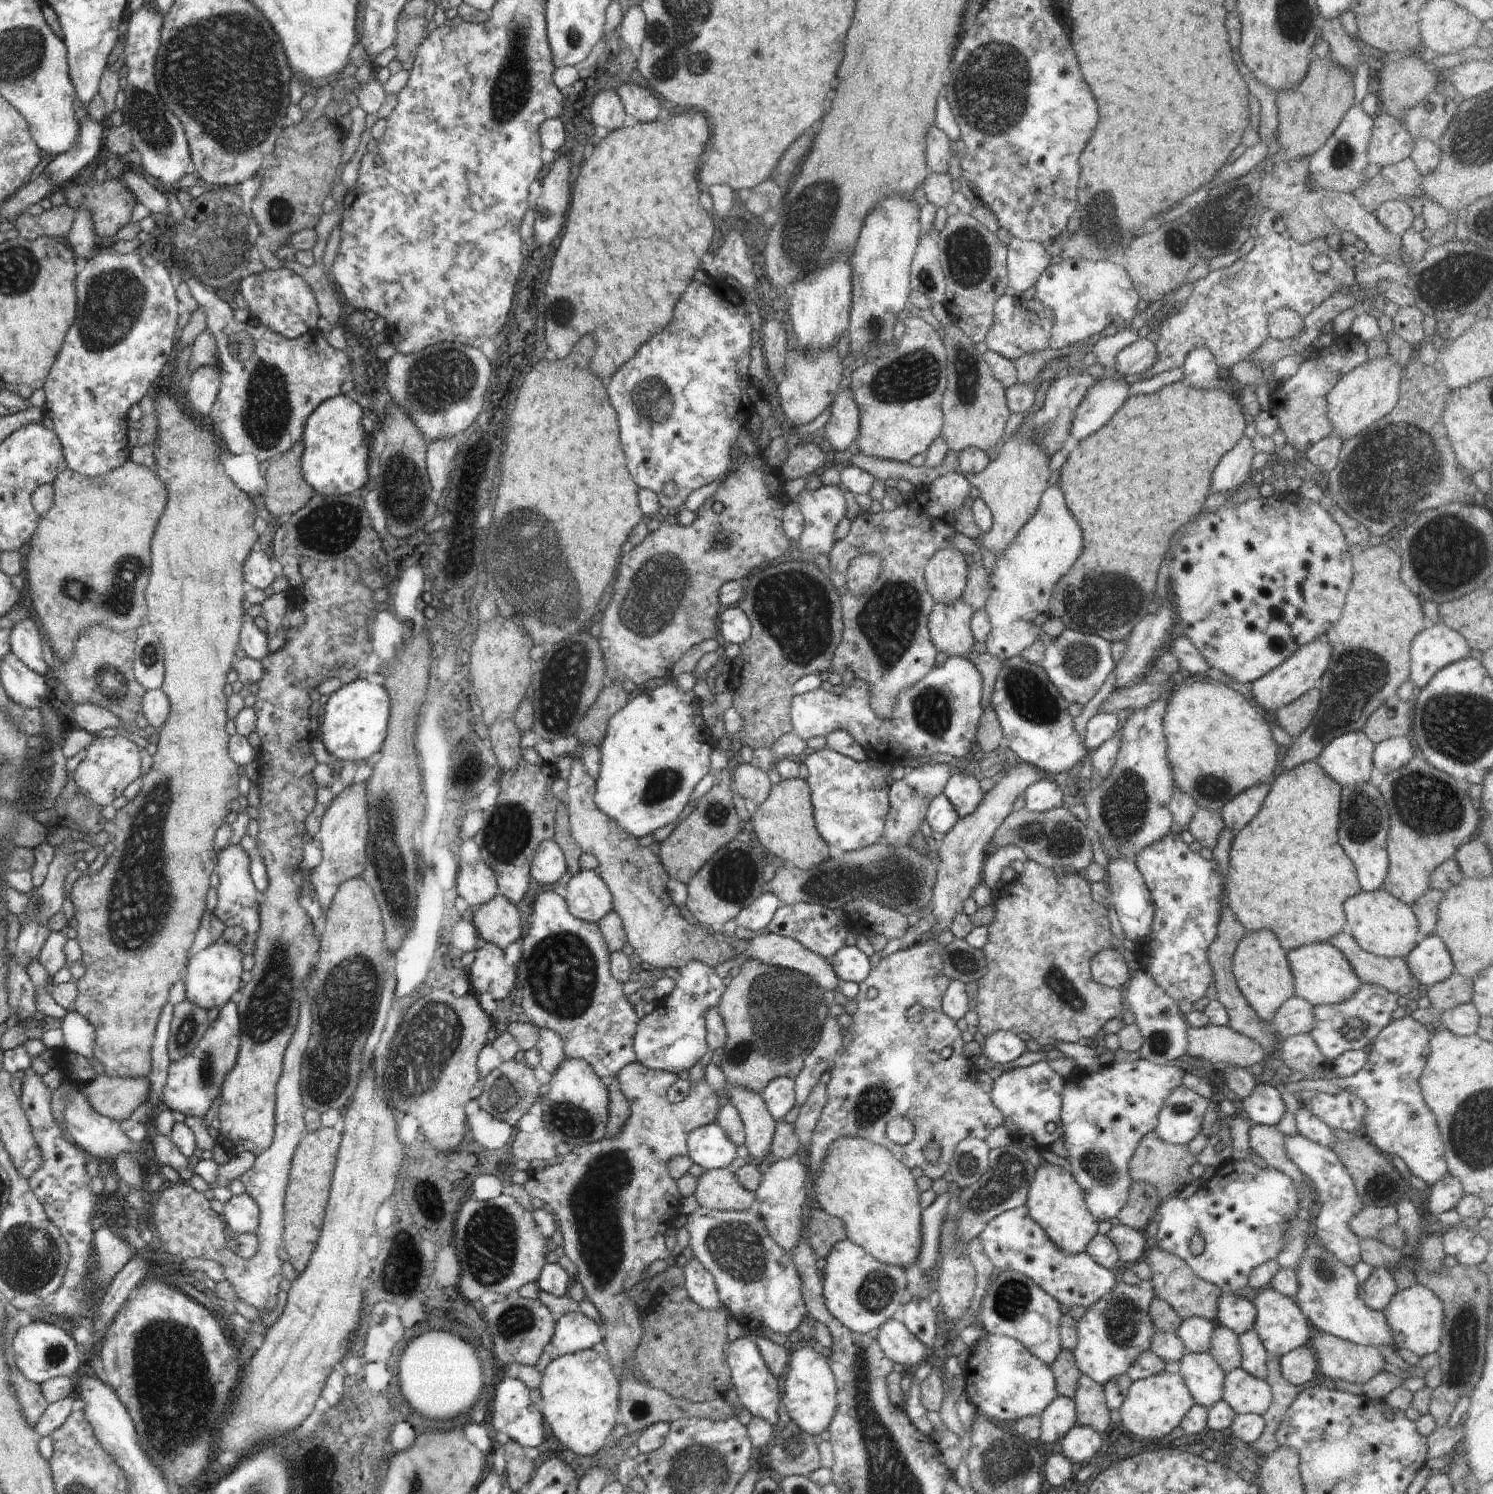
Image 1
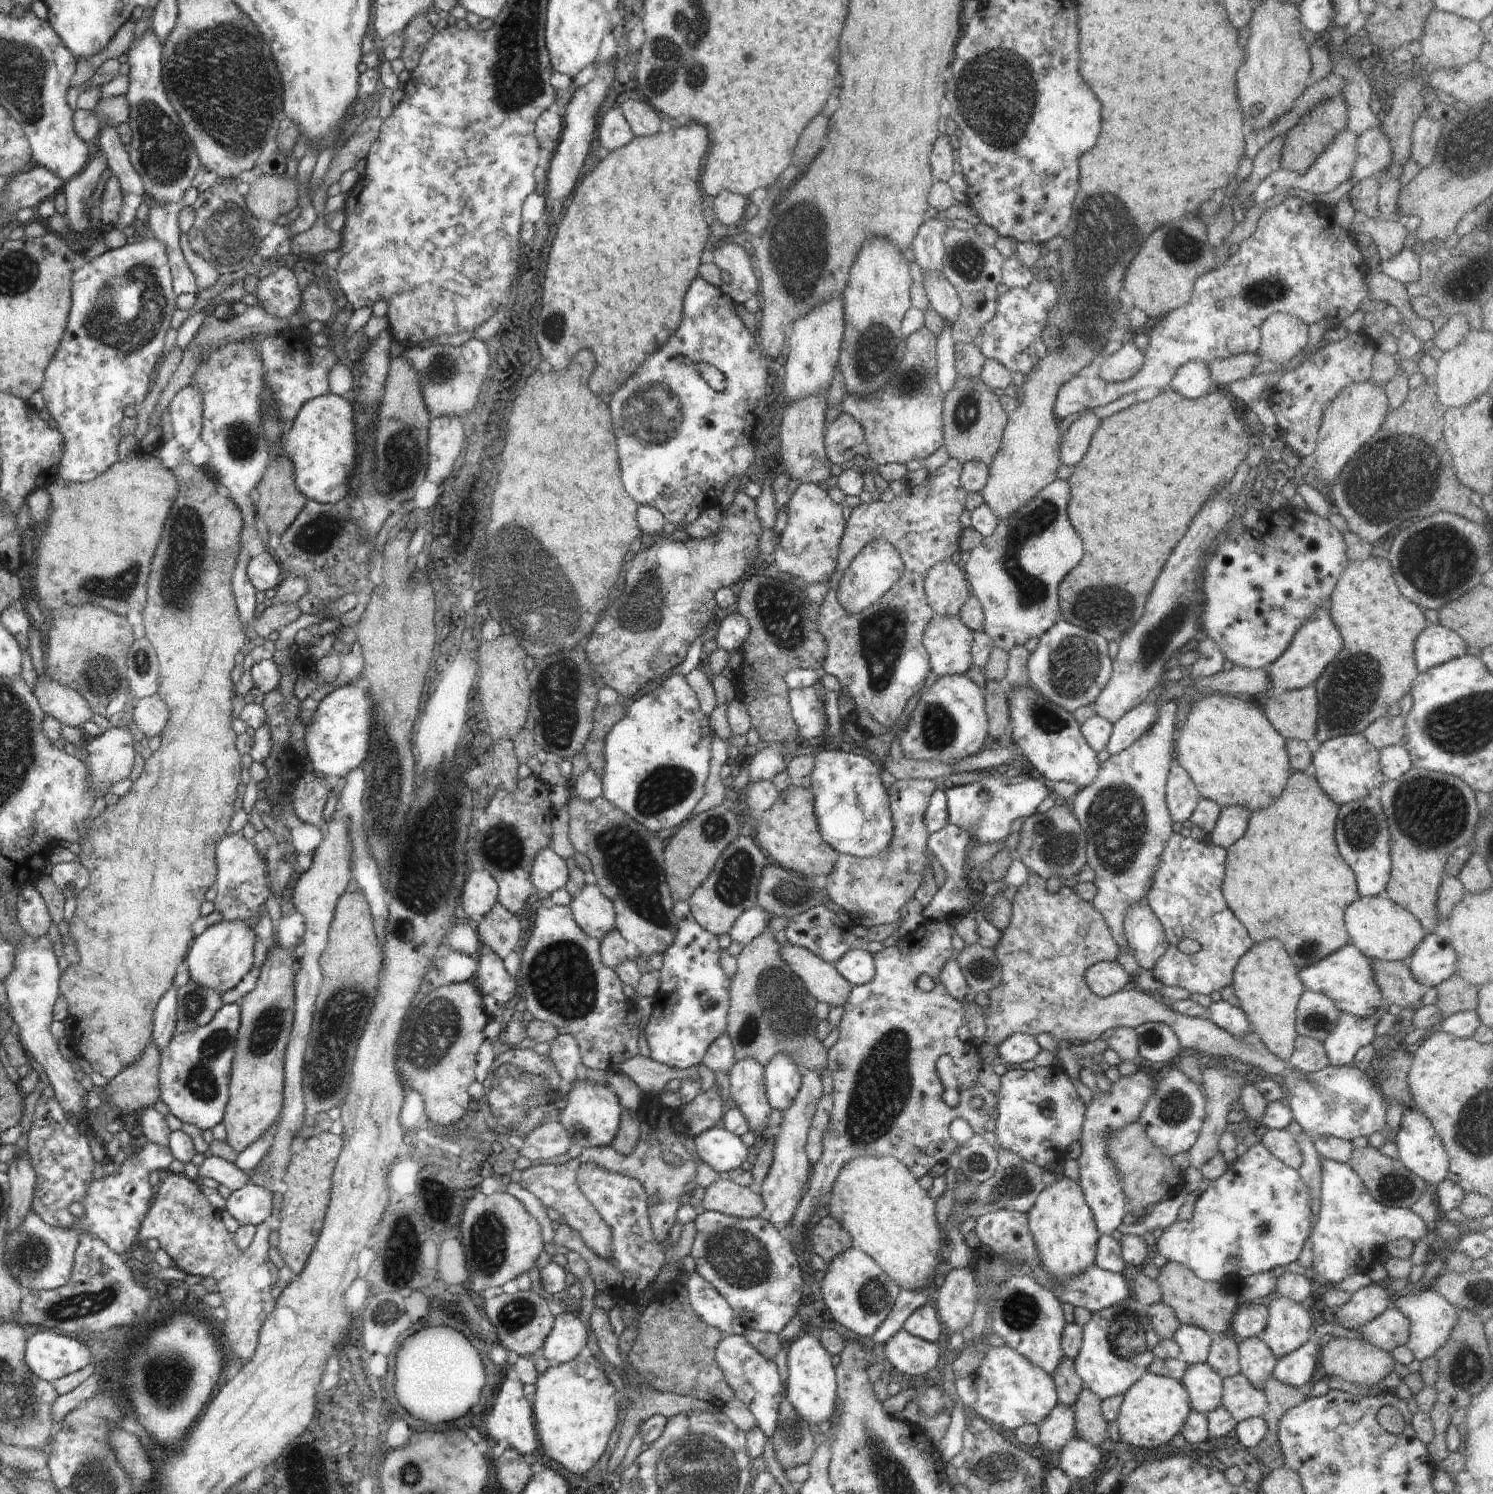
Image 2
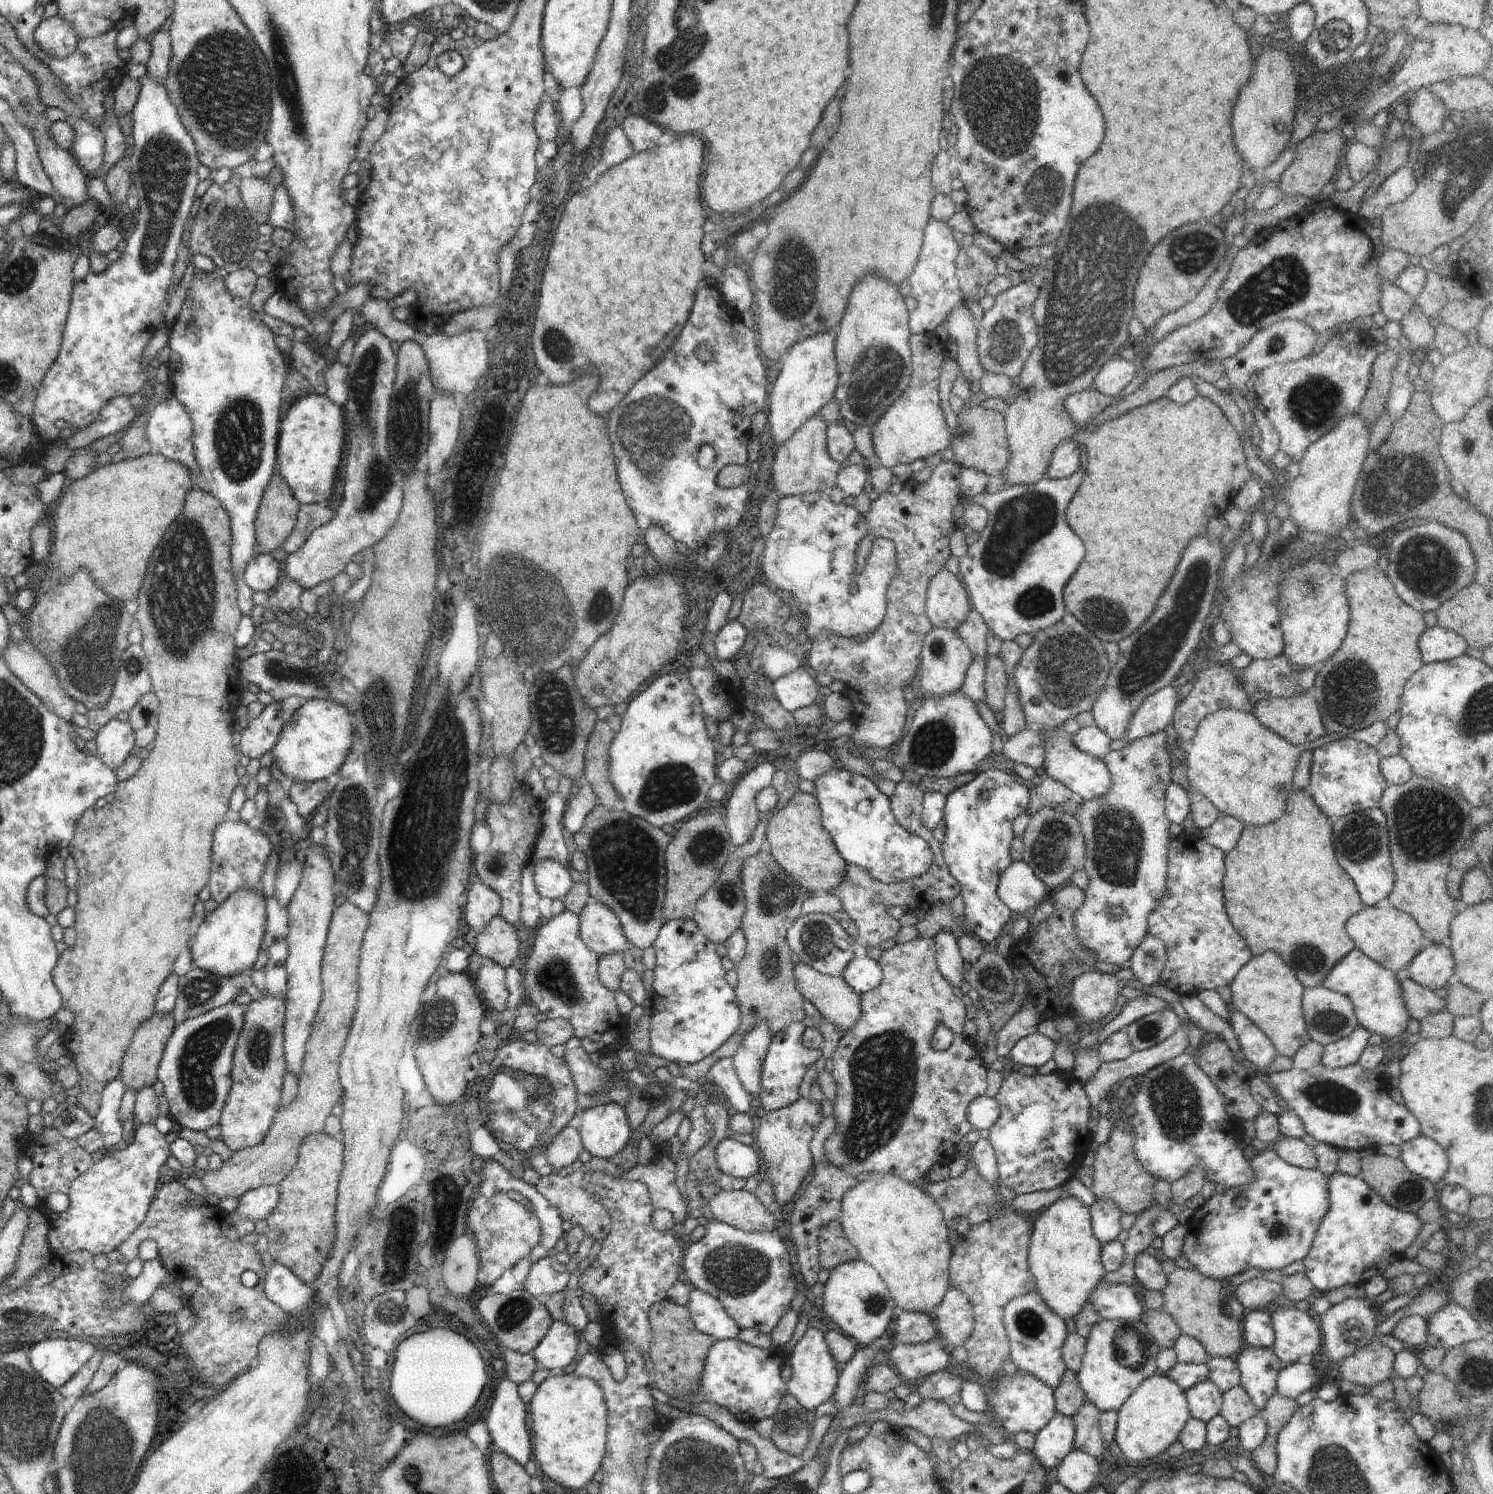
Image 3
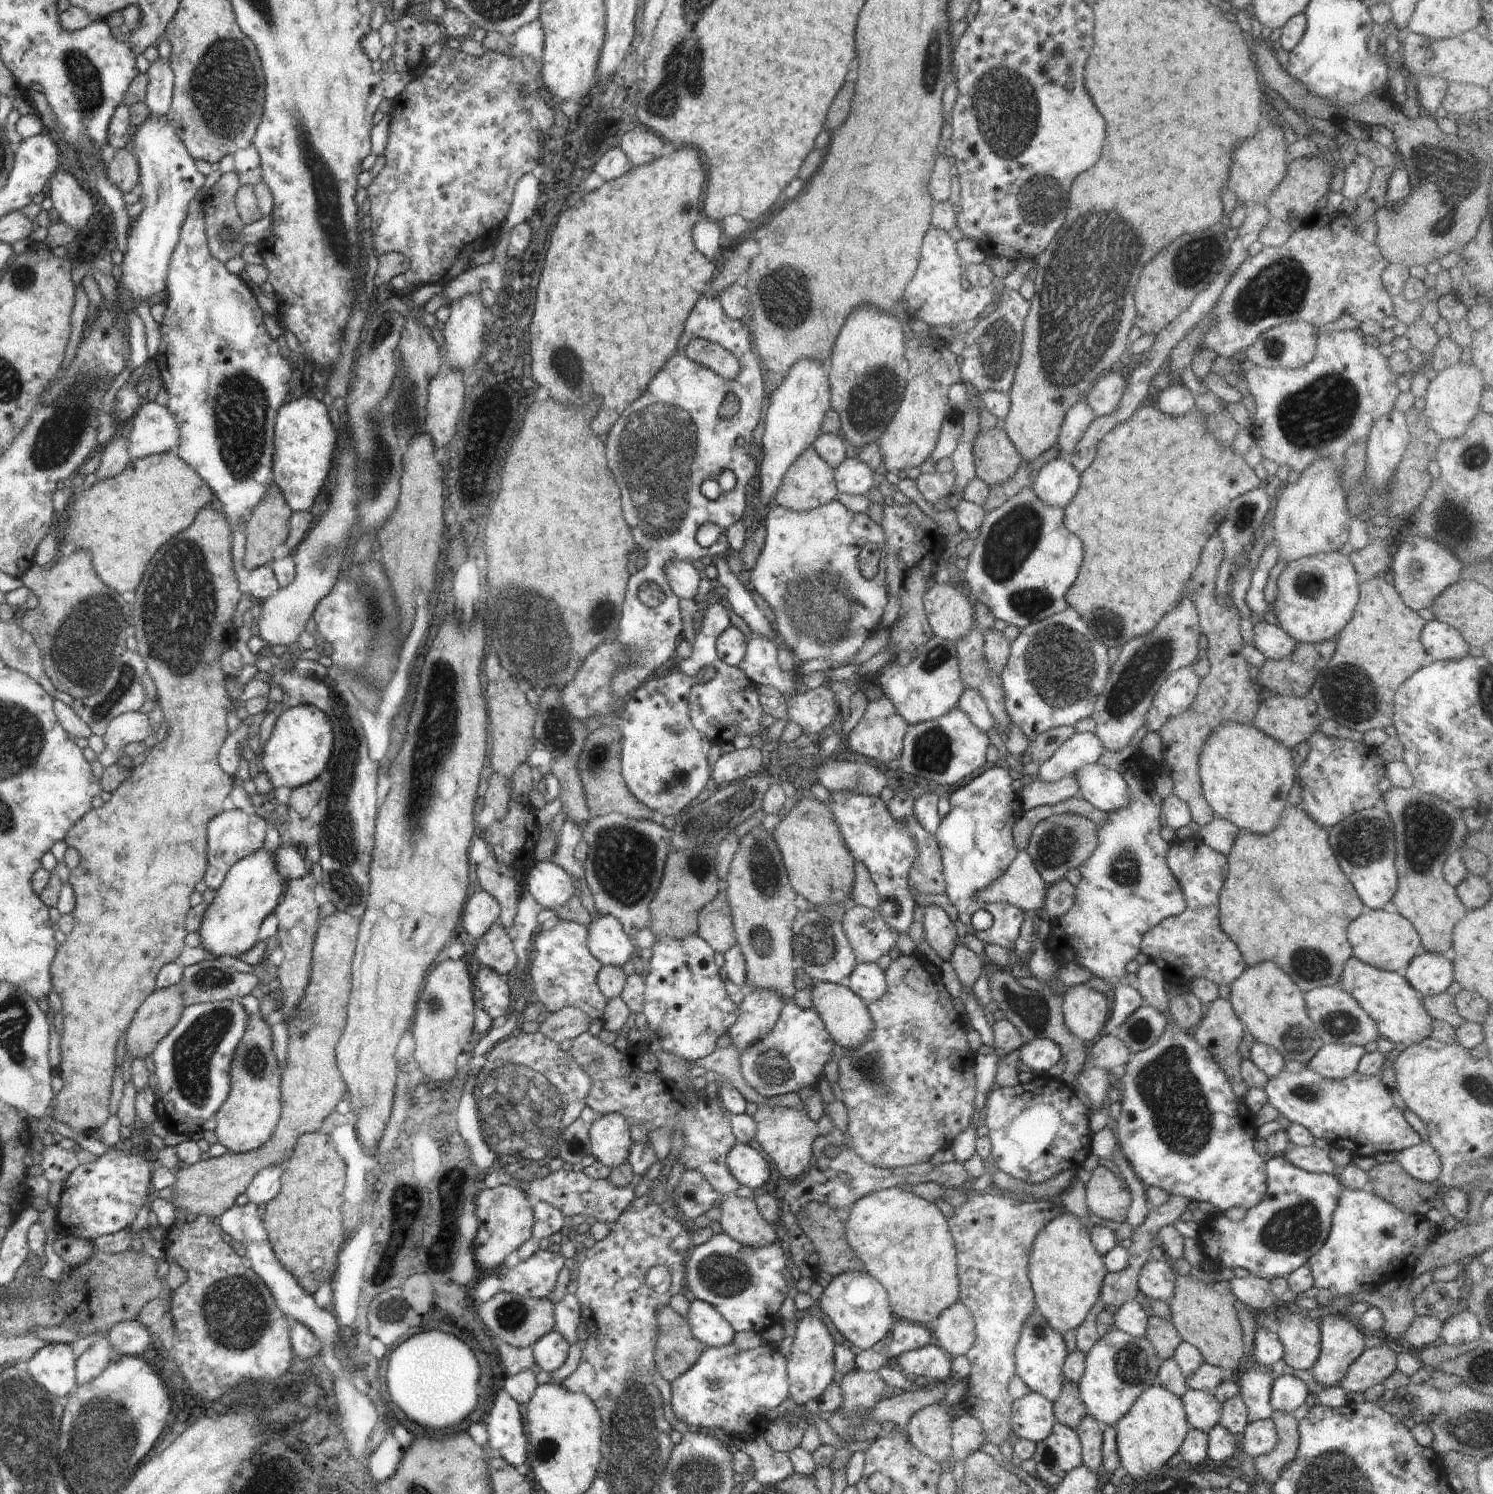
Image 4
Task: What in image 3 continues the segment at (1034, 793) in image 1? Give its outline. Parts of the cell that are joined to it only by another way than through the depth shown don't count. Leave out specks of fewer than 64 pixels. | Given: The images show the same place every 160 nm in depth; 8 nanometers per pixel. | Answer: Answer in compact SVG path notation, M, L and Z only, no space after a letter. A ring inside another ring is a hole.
M1006 766L980 773L974 780L946 796L943 816L946 839L941 844L943 857L964 897L966 930L976 934L986 947L994 946L1011 924L1013 914L998 898L997 886L1000 875L1012 862L1012 822L1021 814L1027 813L1030 791L1029 784ZM980 794L986 802L978 800Z

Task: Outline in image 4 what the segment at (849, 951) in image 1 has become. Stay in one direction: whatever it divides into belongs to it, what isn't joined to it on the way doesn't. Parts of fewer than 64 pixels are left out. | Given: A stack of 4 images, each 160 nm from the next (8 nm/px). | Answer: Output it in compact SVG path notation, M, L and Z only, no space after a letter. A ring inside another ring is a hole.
M858 963L848 981L849 989L866 1004L880 1000L886 994L885 972L877 964Z

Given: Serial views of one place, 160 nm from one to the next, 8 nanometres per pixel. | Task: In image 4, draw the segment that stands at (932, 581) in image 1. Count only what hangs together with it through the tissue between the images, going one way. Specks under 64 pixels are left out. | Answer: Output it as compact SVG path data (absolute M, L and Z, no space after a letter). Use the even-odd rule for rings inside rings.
M934 584L922 598L924 613L933 636L954 644L964 638L975 622L972 603L970 598L966 598L952 584Z

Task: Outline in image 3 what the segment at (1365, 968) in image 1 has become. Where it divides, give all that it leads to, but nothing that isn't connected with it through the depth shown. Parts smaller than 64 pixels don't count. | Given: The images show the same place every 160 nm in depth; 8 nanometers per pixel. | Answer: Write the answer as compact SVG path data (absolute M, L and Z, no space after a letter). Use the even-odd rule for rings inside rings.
M1410 977L1398 980L1404 1006L1411 1018L1418 1021L1428 1013L1446 1011L1445 1000L1440 998L1433 990L1414 982Z

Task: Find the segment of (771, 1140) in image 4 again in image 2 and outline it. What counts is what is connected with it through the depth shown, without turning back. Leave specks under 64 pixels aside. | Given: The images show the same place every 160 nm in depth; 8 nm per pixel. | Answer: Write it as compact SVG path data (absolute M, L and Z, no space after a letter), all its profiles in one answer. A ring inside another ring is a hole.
M815 1070L804 1071L802 1075L800 1090L792 1106L783 1112L782 1124L777 1128L769 1128L764 1134L771 1135L773 1138L773 1163L766 1178L757 1188L765 1206L767 1221L785 1235L809 1180L811 1169L805 1144L812 1115L815 1113L817 1102L824 1094L820 1075Z

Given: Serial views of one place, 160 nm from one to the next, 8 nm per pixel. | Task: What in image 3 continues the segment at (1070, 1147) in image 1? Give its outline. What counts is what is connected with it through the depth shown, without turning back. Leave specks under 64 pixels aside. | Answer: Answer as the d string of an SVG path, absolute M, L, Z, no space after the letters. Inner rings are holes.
M1108 1197L1096 1198L1091 1208L1091 1223L1095 1237L1102 1243L1118 1238L1123 1230L1120 1225L1121 1208Z

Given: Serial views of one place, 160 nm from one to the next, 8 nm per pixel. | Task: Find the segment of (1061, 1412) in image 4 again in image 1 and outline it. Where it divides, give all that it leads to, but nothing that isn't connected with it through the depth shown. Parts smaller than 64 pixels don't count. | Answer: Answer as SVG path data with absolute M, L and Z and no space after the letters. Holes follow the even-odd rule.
M1062 1348L1049 1367L1054 1373L1058 1394L1073 1399L1076 1394L1077 1380L1081 1374L1073 1351Z

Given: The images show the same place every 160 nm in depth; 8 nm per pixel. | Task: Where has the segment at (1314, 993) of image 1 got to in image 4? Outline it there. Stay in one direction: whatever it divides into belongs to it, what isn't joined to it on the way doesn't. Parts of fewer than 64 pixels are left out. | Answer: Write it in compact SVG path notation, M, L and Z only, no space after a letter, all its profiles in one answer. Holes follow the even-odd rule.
M1350 957L1342 969L1338 986L1346 990L1362 1006L1362 1009L1376 1022L1379 1037L1406 1047L1424 1042L1430 1038L1434 1018L1422 1006L1423 996L1401 975L1366 964Z

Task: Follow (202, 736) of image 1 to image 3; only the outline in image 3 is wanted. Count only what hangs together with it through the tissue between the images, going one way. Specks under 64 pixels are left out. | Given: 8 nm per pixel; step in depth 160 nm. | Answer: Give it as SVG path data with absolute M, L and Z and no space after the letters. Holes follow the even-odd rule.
M194 486L187 492L185 498L184 510L178 515L178 518L172 522L172 526L168 526L164 538L160 540L160 544L156 546L156 550L152 552L152 558L148 562L148 570L140 588L140 596L138 596L138 624L142 628L144 640L142 646L146 650L146 656L150 660L149 675L151 676L151 685L153 693L159 700L159 714L157 722L157 735L150 748L148 758L141 763L138 773L132 778L120 781L117 784L114 800L107 803L104 807L94 807L88 809L77 822L74 836L71 838L68 846L69 854L75 860L80 882L77 886L77 903L75 905L75 923L73 929L76 931L76 942L68 947L57 960L56 966L53 968L53 981L61 994L61 1008L66 1008L74 1014L74 1022L67 1034L68 1040L65 1048L73 1057L78 1072L81 1075L78 1087L82 1093L79 1094L74 1101L78 1106L82 1107L91 1117L93 1117L100 1106L100 1095L102 1094L105 1084L114 1080L119 1076L124 1053L128 1045L134 1038L134 1033L144 1021L147 1021L155 1012L156 995L160 990L160 985L173 973L173 964L179 956L179 950L187 946L186 942L191 937L190 931L194 929L192 908L198 900L198 892L207 886L209 874L212 866L212 847L213 832L217 826L220 826L228 817L228 804L234 788L239 784L239 777L236 773L238 762L238 752L232 743L231 729L232 723L239 718L241 712L240 695L242 694L241 686L241 670L238 666L238 657L236 655L237 647L234 644L234 634L236 628L240 624L242 614L238 609L238 591L236 590L235 578L231 569L231 552L229 549L231 543L231 520L226 509L220 504L220 501L210 492L202 491Z

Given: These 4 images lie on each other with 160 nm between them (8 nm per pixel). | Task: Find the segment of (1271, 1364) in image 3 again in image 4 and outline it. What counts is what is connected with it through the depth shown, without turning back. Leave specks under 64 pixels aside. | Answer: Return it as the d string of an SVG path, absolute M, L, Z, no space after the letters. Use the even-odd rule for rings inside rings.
M1242 1365L1237 1373L1237 1381L1240 1388L1240 1396L1248 1412L1248 1422L1256 1422L1261 1419L1270 1419L1273 1414L1270 1406L1270 1394L1272 1391L1271 1370L1261 1365L1248 1368Z

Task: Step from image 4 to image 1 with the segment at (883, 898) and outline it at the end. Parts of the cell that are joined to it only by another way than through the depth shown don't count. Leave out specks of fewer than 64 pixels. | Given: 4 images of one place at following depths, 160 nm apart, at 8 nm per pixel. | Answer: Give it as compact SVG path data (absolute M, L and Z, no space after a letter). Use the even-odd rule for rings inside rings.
M828 747L808 754L803 762L808 768L805 781L811 792L816 830L829 845L847 853L883 839L886 832L885 818L889 811L886 776L890 775L894 766L885 766L881 759L876 762L857 761Z

